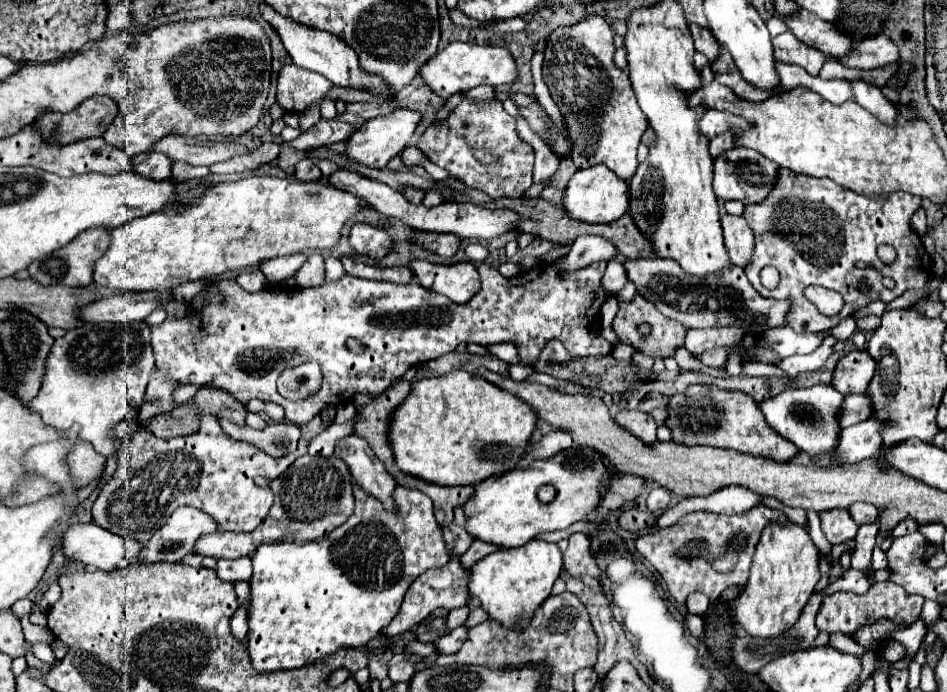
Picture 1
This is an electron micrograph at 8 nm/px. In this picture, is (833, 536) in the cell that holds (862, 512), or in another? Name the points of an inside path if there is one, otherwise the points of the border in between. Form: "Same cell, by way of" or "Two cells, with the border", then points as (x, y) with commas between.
Two cells, with the border (848, 510), (851, 514), (851, 517), (855, 520), (855, 523), (857, 523), (857, 525), (860, 526)

